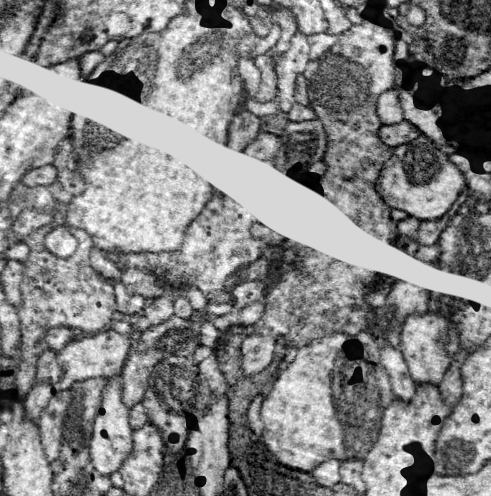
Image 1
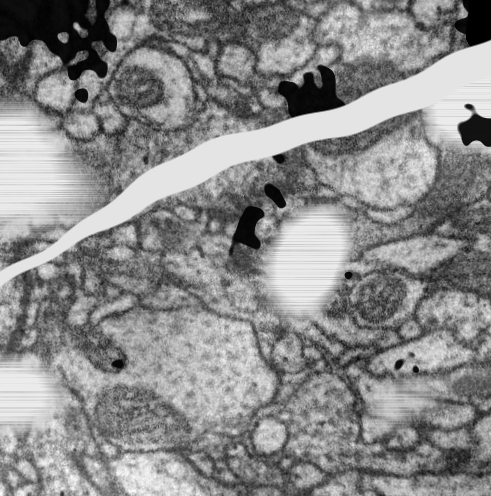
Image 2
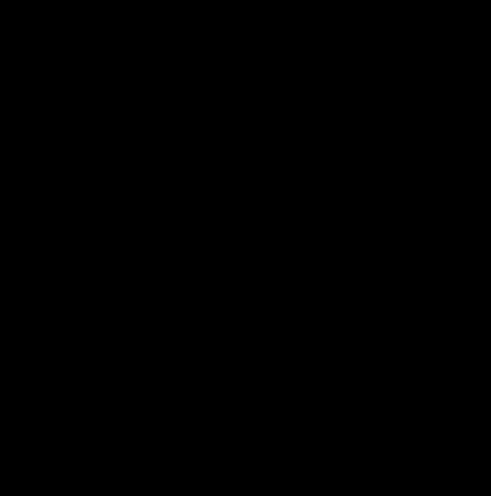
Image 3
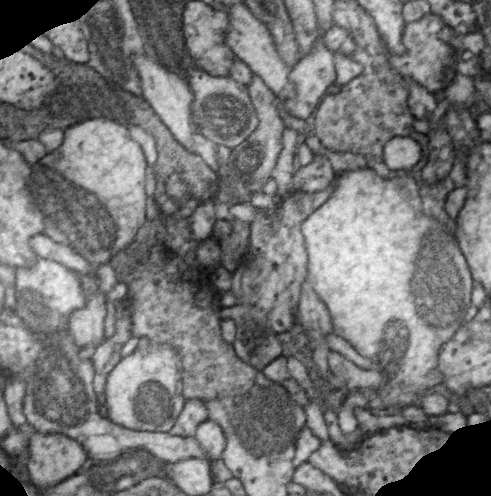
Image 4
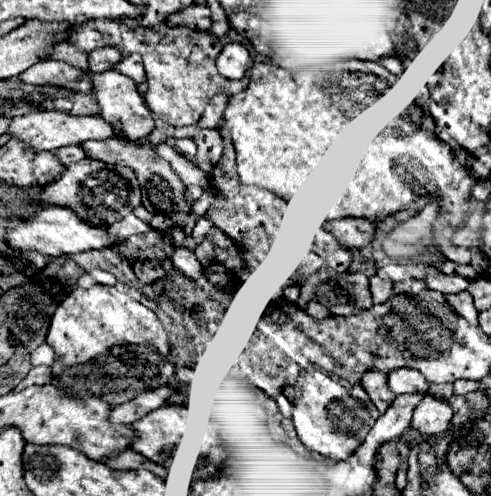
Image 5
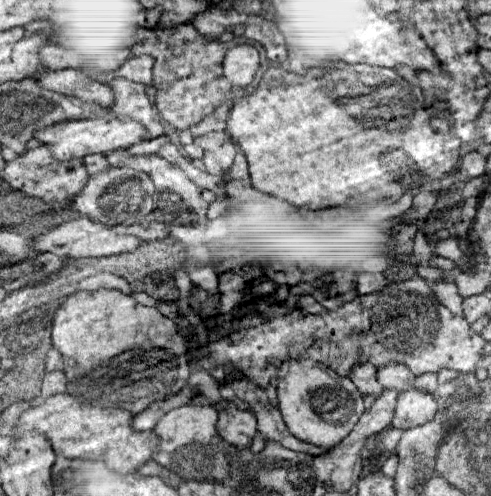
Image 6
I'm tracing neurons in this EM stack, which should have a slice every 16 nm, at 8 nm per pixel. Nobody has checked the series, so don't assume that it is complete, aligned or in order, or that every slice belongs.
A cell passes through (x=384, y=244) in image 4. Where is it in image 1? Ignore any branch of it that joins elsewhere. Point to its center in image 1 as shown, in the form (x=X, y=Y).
(x=169, y=101)

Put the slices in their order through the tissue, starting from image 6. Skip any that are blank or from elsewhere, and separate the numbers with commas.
6, 2, 4, 5, 1

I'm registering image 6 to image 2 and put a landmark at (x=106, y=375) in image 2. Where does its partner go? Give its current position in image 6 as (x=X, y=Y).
(x=400, y=145)

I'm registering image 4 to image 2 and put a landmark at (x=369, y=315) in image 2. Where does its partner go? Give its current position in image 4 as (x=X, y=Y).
(x=246, y=119)

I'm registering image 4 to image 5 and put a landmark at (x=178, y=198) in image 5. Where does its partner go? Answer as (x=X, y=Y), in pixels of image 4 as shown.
(x=255, y=175)

